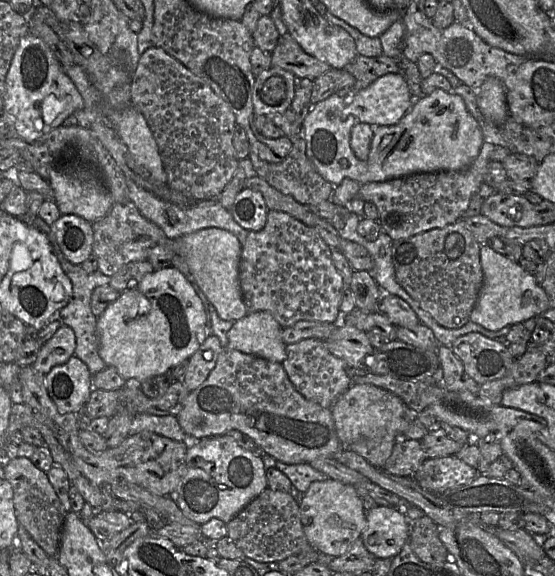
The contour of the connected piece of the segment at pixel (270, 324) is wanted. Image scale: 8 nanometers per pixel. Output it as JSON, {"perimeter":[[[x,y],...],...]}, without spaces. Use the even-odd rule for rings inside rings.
{"perimeter":[[[267,311],[247,313],[228,331],[228,347],[271,362],[286,359],[281,325]]]}

